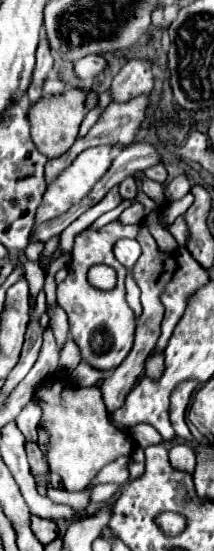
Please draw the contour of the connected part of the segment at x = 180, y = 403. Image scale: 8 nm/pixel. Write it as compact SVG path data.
M184 380L180 382L174 390L172 390L172 396L170 396L170 422L172 422L172 428L176 432L178 438L186 440L192 448L196 448L196 442L186 426L186 406L190 402L190 396L192 392L198 388L198 382L196 380Z

